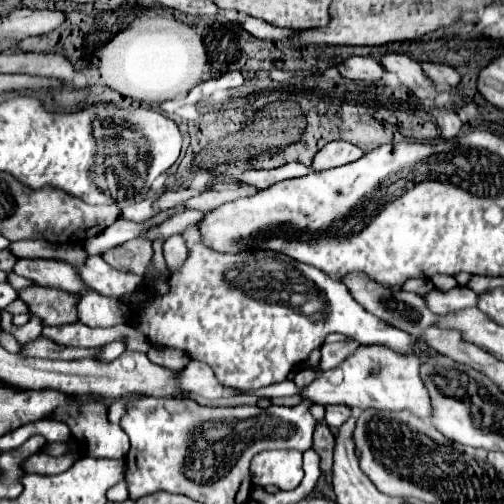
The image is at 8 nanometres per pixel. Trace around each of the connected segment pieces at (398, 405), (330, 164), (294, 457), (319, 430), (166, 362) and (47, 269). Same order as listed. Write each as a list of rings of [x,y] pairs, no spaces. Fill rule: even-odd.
[[[383,344],[359,346],[337,368],[323,372],[301,392],[303,400],[315,404],[345,404],[349,408],[379,408],[379,410],[411,410],[415,416],[427,420],[431,414],[431,398],[419,378],[417,356],[403,356]]]
[[[329,142],[327,146],[323,146],[317,152],[317,156],[313,158],[311,168],[315,172],[323,172],[323,170],[331,170],[331,168],[355,162],[361,156],[363,156],[363,152],[357,146],[349,144],[349,142]]]
[[[267,450],[251,458],[251,480],[255,486],[273,484],[279,490],[293,490],[303,478],[301,454],[297,450]]]
[[[317,424],[313,432],[313,450],[321,456],[321,472],[329,474],[333,466],[333,434],[327,424]]]
[[[151,346],[149,352],[147,352],[147,356],[157,366],[165,366],[165,368],[171,368],[175,372],[183,370],[187,366],[187,362],[191,360],[185,352],[173,350],[173,348],[163,348],[163,346]]]
[[[19,258],[15,264],[15,274],[35,280],[39,286],[53,286],[63,288],[67,292],[81,292],[87,286],[75,272],[75,266],[67,264],[65,260],[47,260],[47,258]]]

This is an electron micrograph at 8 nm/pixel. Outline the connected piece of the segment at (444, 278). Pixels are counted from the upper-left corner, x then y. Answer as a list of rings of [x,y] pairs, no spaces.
[[[436,274],[431,280],[435,284],[435,287],[443,292],[447,292],[458,286],[457,281],[452,276]]]

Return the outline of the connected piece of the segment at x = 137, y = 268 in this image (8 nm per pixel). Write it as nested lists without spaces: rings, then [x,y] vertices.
[[[139,238],[107,250],[105,254],[101,254],[101,258],[107,260],[107,264],[111,264],[115,270],[135,272],[137,276],[143,276],[153,258],[153,248],[149,240]]]

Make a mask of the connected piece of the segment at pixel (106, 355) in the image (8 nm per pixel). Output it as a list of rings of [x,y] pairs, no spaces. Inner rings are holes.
[[[111,342],[111,344],[107,344],[107,346],[103,346],[103,348],[99,350],[97,360],[99,360],[99,362],[111,362],[111,360],[119,358],[119,356],[123,354],[123,350],[125,350],[123,342]]]

